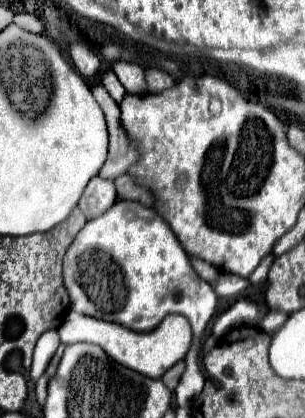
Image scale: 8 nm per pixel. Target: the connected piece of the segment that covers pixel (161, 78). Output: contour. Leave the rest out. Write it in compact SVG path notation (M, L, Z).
M147 69L145 75L147 75L149 93L161 93L161 91L165 91L165 89L175 87L175 79L173 79L169 73L161 71L161 69Z

